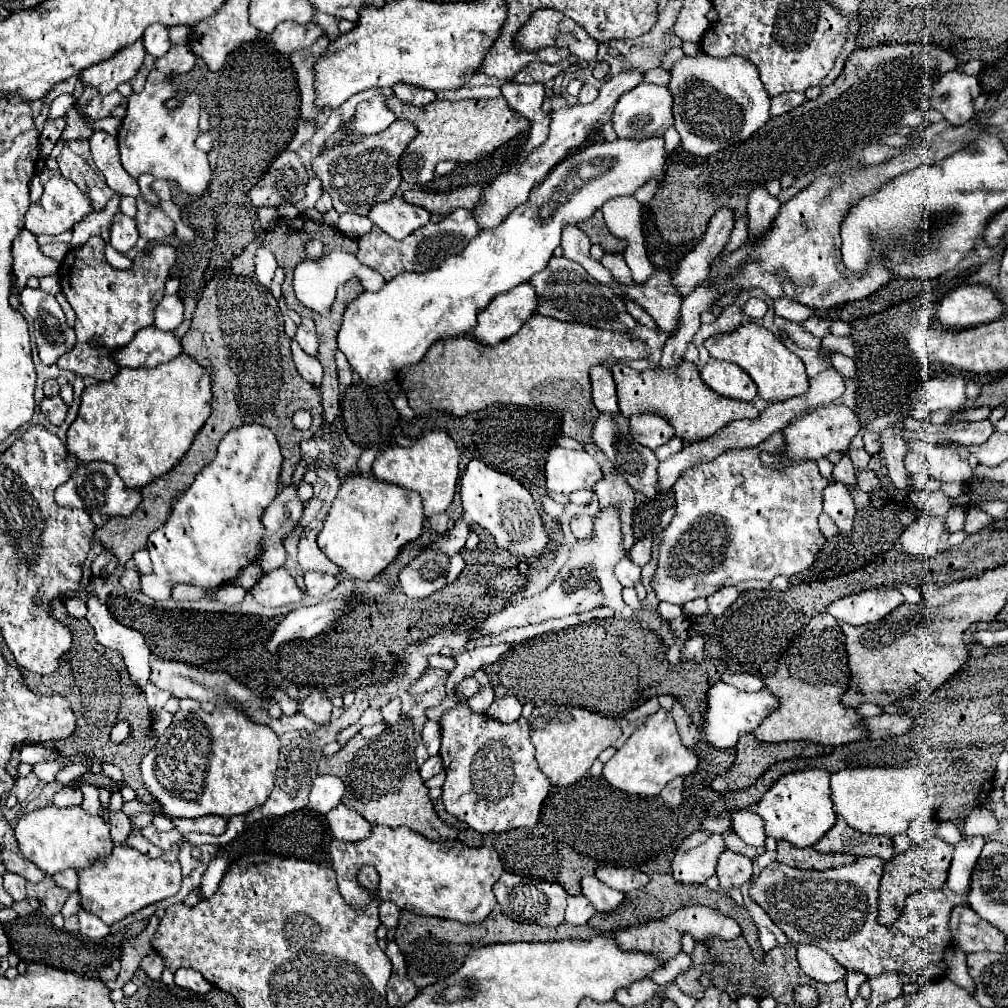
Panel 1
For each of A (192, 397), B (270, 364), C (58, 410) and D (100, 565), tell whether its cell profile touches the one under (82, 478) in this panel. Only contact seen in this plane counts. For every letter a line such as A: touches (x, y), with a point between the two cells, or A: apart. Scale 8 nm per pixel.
A: touches (115, 471)
B: touches (132, 511)
C: apart
D: apart

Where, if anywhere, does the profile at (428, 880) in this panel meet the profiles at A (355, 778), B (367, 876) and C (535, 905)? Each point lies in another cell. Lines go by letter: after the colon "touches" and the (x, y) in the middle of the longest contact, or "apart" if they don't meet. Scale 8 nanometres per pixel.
A: touches (413, 831)
B: touches (377, 875)
C: touches (493, 890)

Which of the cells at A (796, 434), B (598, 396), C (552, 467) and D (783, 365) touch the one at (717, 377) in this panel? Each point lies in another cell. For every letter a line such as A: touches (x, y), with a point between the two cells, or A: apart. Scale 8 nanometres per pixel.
A: apart
B: apart
C: apart
D: touches (739, 367)

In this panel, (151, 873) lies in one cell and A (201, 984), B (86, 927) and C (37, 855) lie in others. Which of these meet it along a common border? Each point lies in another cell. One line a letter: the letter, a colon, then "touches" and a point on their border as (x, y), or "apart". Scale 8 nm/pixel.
A: apart
B: touches (95, 915)
C: touches (97, 860)

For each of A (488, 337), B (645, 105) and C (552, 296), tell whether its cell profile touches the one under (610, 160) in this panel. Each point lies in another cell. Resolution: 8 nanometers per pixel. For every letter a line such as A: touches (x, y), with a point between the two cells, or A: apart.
A: touches (492, 301)
B: touches (639, 139)
C: touches (542, 269)

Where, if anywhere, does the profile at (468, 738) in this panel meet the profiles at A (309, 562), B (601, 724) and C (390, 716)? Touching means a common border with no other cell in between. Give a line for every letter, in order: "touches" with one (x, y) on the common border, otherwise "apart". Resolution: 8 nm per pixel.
A: apart
B: touches (535, 756)
C: apart

